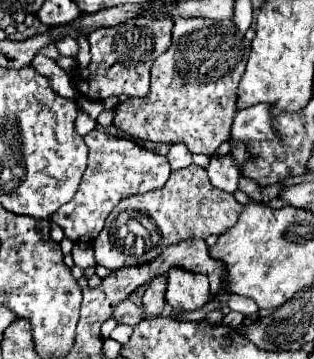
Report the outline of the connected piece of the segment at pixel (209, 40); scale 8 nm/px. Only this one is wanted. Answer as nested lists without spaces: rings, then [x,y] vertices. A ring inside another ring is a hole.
[[[180,19],[172,29],[172,45],[152,65],[150,93],[142,99],[134,97],[120,103],[116,109],[114,125],[134,139],[154,143],[184,143],[190,153],[214,155],[214,151],[230,139],[230,127],[236,113],[236,85],[242,77],[242,41],[244,33],[230,19]]]

